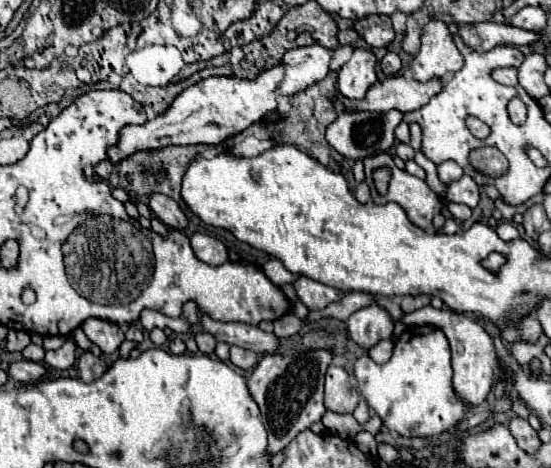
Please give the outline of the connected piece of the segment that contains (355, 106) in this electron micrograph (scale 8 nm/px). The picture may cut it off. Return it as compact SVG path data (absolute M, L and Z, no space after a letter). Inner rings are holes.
M389 76L387 80L383 80L383 82L379 82L379 84L373 84L371 88L369 88L369 92L367 92L367 96L363 98L363 100L345 100L345 98L341 98L343 102L345 102L345 106L347 106L347 110L369 110L369 112L387 112L387 110L399 110L399 112L411 112L411 110L417 110L417 108L421 108L423 104L427 104L429 102L429 98L433 96L433 94L437 94L437 90L441 90L441 78L431 78L429 82L417 82L417 80L407 80L407 78L403 78L403 76Z

